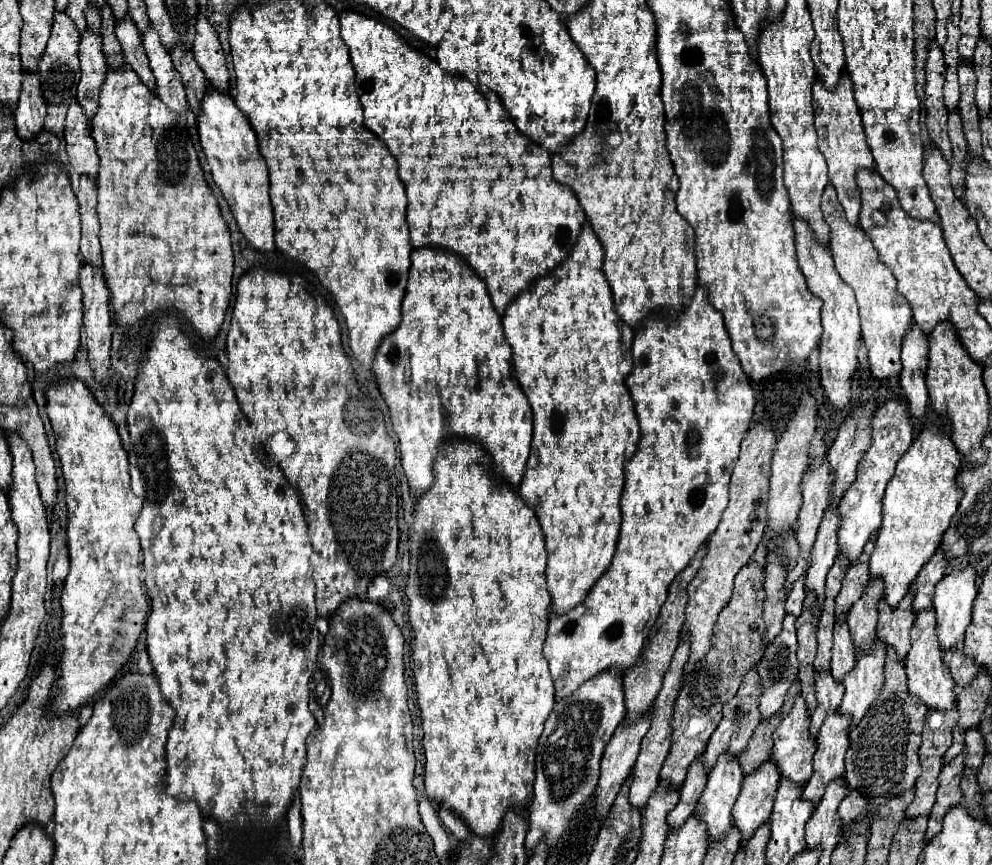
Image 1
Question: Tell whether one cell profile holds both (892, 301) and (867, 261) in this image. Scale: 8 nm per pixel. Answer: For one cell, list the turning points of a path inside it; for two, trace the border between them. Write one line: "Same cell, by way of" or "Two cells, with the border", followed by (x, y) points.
Same cell, by way of (883, 294)

